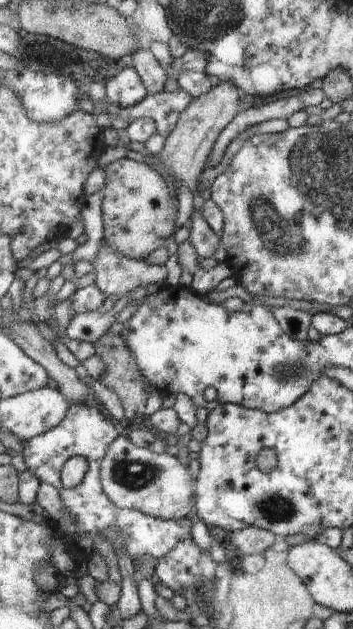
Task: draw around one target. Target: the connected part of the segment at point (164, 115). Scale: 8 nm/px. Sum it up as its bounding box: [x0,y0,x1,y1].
[108,87,196,140]

